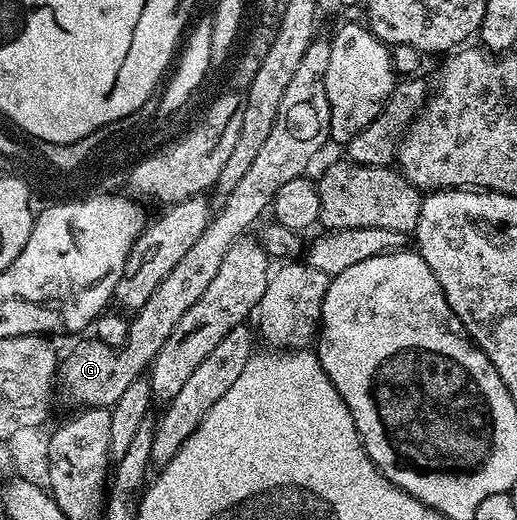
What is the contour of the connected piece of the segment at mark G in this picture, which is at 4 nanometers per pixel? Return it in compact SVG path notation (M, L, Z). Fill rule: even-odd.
M317 36L313 38L310 48L306 48L306 56L302 56L302 64L298 64L298 72L294 72L290 85L282 95L282 104L278 104L278 120L274 120L274 128L270 128L270 136L262 144L262 149L259 150L254 164L250 164L246 176L242 176L242 180L238 180L238 188L234 188L234 192L227 195L223 201L225 202L224 207L215 211L207 228L202 232L202 236L198 236L196 243L190 247L190 252L186 252L186 256L182 256L182 260L178 260L174 272L170 272L170 276L166 276L166 280L162 280L162 284L158 284L158 292L154 292L154 296L150 296L150 300L146 300L146 304L142 304L142 308L135 311L133 318L129 321L126 342L121 347L108 346L99 340L80 342L65 358L63 355L58 366L58 390L64 393L65 400L72 405L72 408L105 409L117 402L118 397L126 392L126 388L143 375L142 370L145 371L151 365L157 352L161 350L162 344L166 342L170 332L177 326L178 320L182 320L182 316L186 316L186 312L190 312L190 304L194 304L202 296L202 292L206 292L206 288L210 288L210 280L214 280L214 275L222 264L222 256L226 256L226 252L230 252L230 248L236 241L245 232L251 231L248 229L263 214L266 214L273 200L276 199L278 188L282 188L282 184L286 184L289 180L301 177L307 171L304 169L311 164L312 157L323 148L324 141L327 143L330 138L328 133L330 100L326 100L326 80L324 79L326 64L330 64L330 41L327 37Z

